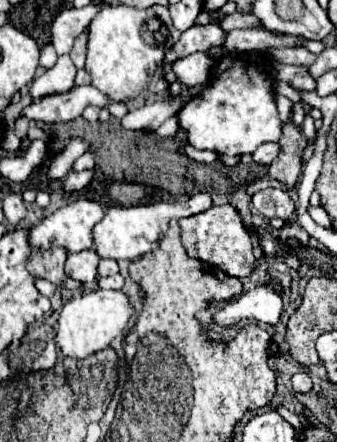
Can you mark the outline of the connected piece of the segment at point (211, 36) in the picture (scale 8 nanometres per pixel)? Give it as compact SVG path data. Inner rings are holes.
M207 24L207 26L193 26L185 30L179 38L179 42L165 54L165 64L173 64L193 52L209 52L213 46L225 46L227 32L219 24Z

